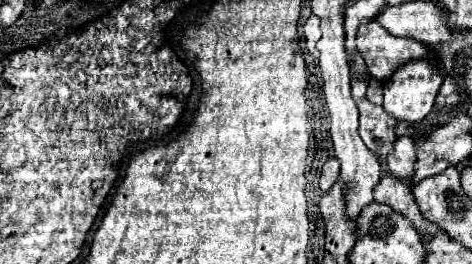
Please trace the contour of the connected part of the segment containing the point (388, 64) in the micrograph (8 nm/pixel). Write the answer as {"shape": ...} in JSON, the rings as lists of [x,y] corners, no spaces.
{"shape":[[[377,21],[359,27],[357,49],[365,57],[369,73],[383,83],[389,81],[397,67],[409,61],[427,59],[431,63],[437,63],[437,57],[429,47],[419,41],[393,37],[387,29],[377,25]]]}

